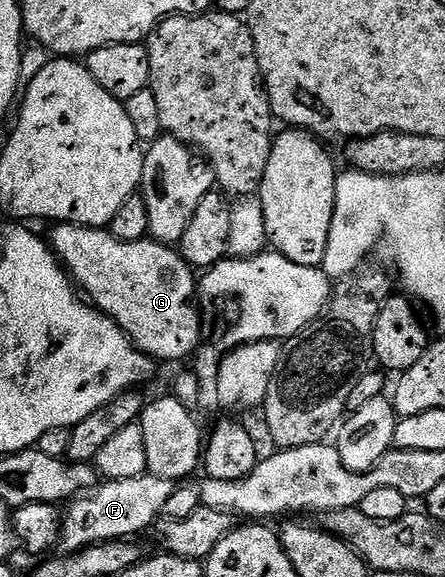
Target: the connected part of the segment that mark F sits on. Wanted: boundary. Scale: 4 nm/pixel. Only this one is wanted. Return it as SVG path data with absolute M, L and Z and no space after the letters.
M148 472L134 478L105 480L84 496L78 496L68 503L61 519L61 554L74 554L87 546L99 546L102 542L133 540L145 529L152 527L164 515L167 500L171 500L175 483L163 480Z

